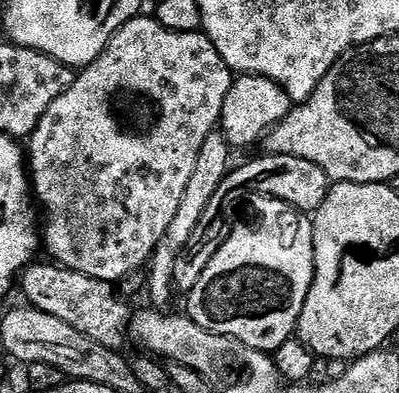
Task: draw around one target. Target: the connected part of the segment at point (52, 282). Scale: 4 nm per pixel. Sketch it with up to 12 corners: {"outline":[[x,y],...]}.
{"outline":[[53,263],[20,274],[25,304],[109,349],[132,309],[111,282]]}

